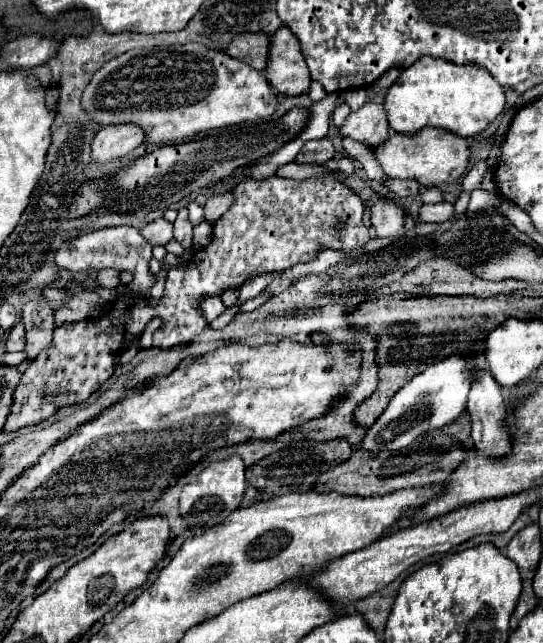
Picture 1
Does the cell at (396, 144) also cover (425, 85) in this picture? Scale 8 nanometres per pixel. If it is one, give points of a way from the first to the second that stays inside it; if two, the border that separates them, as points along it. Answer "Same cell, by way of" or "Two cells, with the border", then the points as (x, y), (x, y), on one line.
Two cells, with the border (391, 131), (400, 134), (415, 134), (418, 130), (431, 126), (453, 132), (459, 137), (468, 140)

